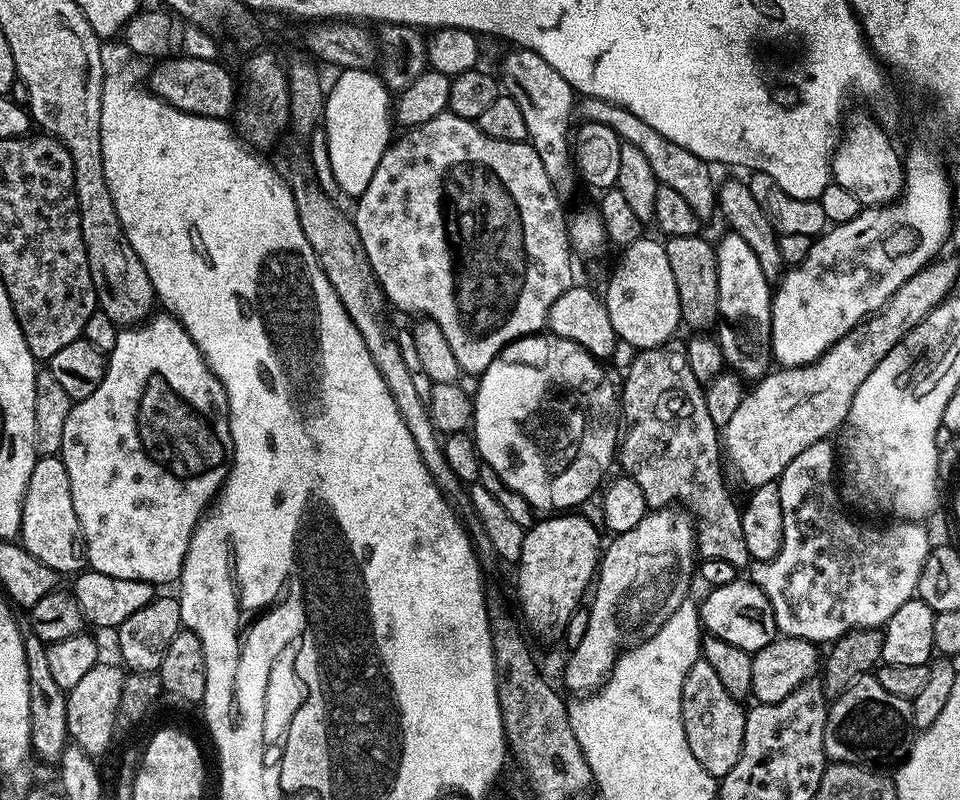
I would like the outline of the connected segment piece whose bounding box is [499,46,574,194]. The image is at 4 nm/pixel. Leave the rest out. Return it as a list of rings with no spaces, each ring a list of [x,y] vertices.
[[[519,46],[511,50],[513,52],[506,53],[500,64],[503,91],[514,98],[514,102],[518,102],[522,118],[526,122],[527,143],[532,145],[538,158],[542,158],[542,166],[546,166],[546,174],[557,193],[565,194],[564,192],[571,190],[572,178],[574,180],[570,134],[568,138],[568,131],[572,132],[574,128],[574,89],[570,82],[566,82],[566,78],[562,78],[562,74],[558,74],[558,70],[554,70],[554,66],[550,66],[550,62],[546,62],[546,58],[542,58],[534,50]]]

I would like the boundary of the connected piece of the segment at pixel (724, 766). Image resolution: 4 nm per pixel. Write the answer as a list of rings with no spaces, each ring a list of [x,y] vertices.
[[[703,658],[696,660],[694,666],[690,666],[690,674],[686,674],[686,682],[682,682],[682,722],[690,754],[702,762],[702,770],[711,776],[723,778],[734,770],[734,762],[738,762],[738,754],[742,754],[745,715],[741,701],[726,694],[714,666]]]

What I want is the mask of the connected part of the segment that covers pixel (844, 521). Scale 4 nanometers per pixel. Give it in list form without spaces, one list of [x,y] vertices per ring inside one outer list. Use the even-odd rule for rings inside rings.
[[[831,439],[819,440],[814,442],[814,446],[806,446],[806,450],[802,450],[802,454],[798,454],[798,458],[794,458],[794,462],[786,466],[778,483],[782,504],[782,546],[772,560],[761,560],[751,565],[750,580],[766,594],[770,610],[774,610],[774,622],[780,636],[797,636],[803,640],[810,640],[817,646],[824,646],[824,643],[827,645],[836,641],[852,629],[879,629],[888,623],[888,619],[894,614],[894,610],[898,610],[898,606],[902,606],[902,602],[911,600],[917,595],[922,566],[934,547],[934,541],[928,537],[927,530],[923,528],[925,525],[914,520],[896,520],[891,522],[892,524],[859,524],[858,521],[851,520],[844,513],[846,504],[838,487],[838,452]]]

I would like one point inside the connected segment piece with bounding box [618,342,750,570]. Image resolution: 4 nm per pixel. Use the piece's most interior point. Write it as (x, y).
(670, 446)

